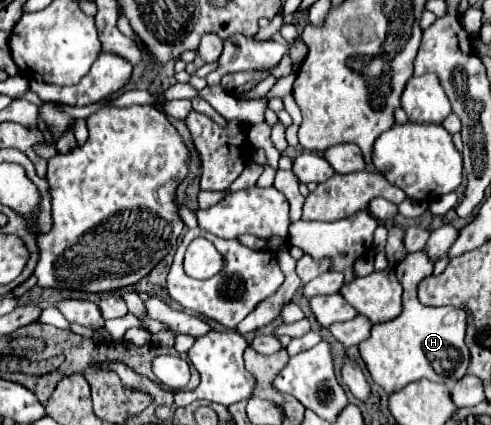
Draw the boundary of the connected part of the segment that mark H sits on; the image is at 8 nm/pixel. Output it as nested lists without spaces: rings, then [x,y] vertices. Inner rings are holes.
[[[414,252],[408,254],[398,266],[398,280],[404,288],[404,310],[398,318],[374,324],[372,336],[364,340],[360,348],[360,356],[372,376],[372,380],[382,386],[388,394],[398,392],[410,382],[416,380],[432,380],[442,384],[456,384],[470,364],[468,346],[464,344],[466,334],[466,310],[460,310],[456,306],[424,306],[416,298],[418,282],[432,274],[432,260],[426,256],[426,252]]]

